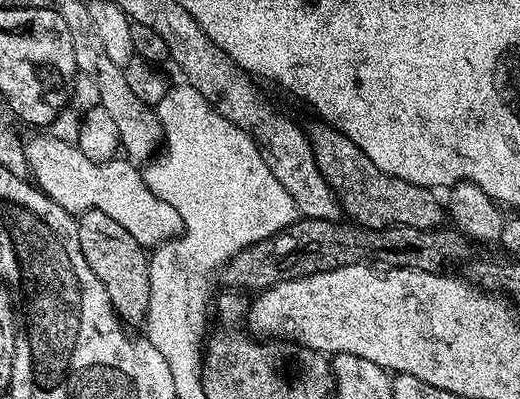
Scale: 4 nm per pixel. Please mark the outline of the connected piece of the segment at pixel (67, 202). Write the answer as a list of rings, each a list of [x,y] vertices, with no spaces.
[[[41,132],[38,138],[24,143],[25,165],[37,189],[43,191],[55,204],[80,216],[87,210],[98,210],[111,220],[127,228],[140,246],[156,248],[162,242],[172,242],[180,235],[183,227],[179,212],[147,188],[142,171],[132,161],[118,156],[112,162],[87,160],[76,144],[59,140],[56,136]]]

